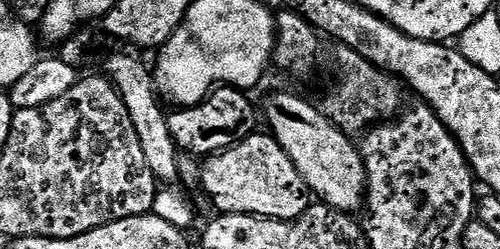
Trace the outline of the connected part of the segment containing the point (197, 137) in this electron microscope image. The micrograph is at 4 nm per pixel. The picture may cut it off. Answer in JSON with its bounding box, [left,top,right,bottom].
[168,86,253,157]

